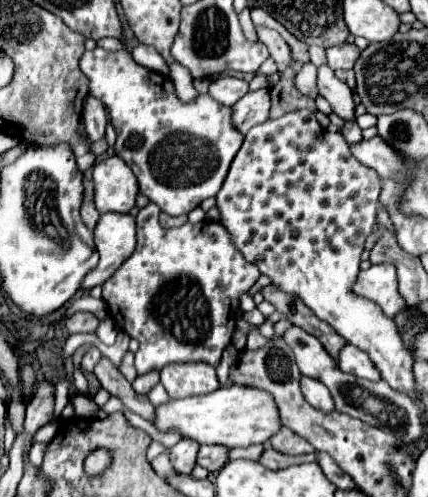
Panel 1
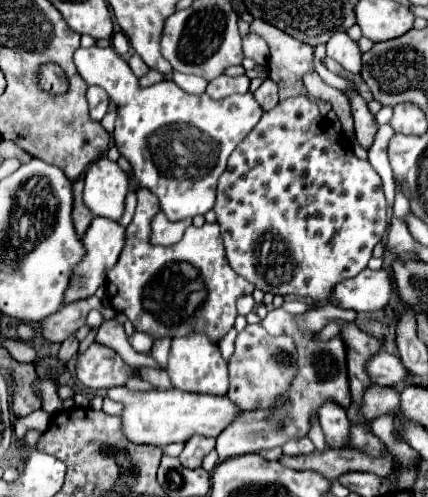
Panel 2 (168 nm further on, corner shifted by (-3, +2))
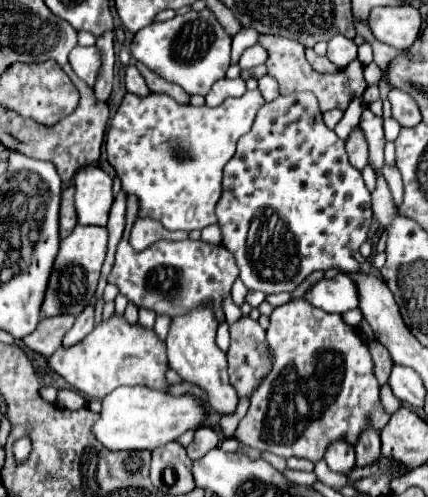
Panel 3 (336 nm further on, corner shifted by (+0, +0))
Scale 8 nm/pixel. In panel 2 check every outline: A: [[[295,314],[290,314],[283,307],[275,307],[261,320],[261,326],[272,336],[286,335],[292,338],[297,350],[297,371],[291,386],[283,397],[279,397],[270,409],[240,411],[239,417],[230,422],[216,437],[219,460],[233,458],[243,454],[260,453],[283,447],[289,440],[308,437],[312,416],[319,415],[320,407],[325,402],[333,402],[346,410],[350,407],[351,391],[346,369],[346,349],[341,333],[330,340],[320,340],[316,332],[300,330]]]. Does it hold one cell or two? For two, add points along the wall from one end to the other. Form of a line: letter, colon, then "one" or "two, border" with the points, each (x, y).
A: one

